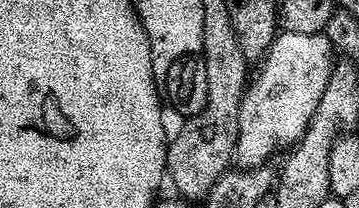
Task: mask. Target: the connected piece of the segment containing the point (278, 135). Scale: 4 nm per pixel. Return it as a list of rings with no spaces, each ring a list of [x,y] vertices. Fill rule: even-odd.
[[[324,32],[277,33],[276,39],[259,63],[260,71],[251,75],[238,108],[238,140],[234,162],[237,167],[265,165],[276,153],[299,142],[312,123],[318,100],[326,92],[334,61],[334,49]]]

